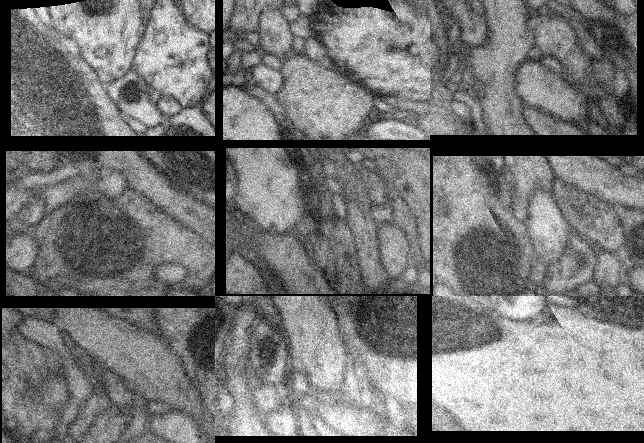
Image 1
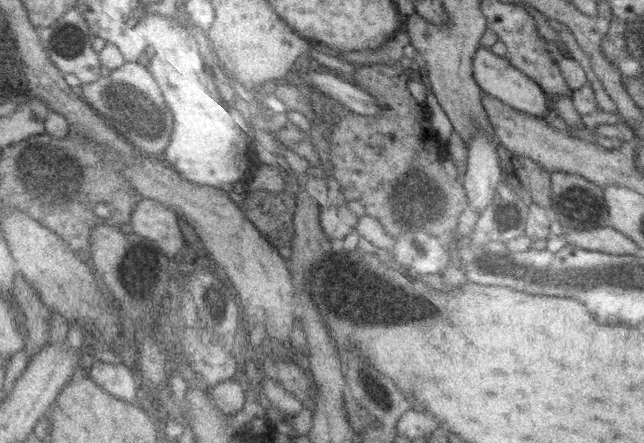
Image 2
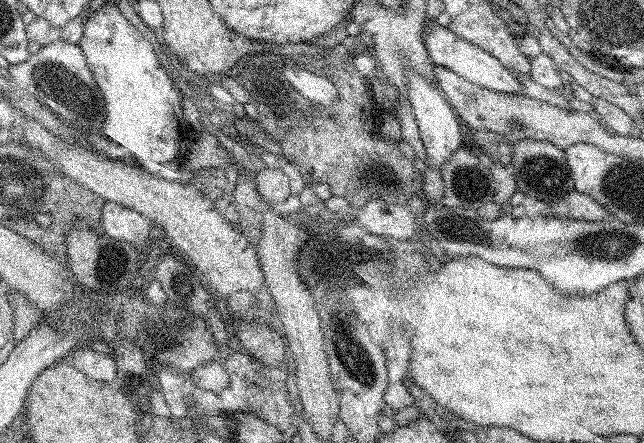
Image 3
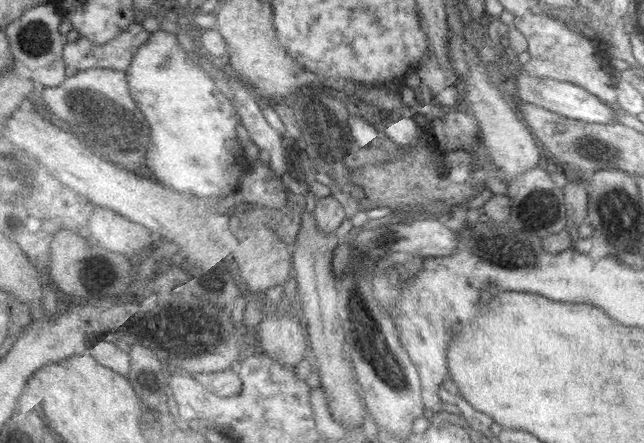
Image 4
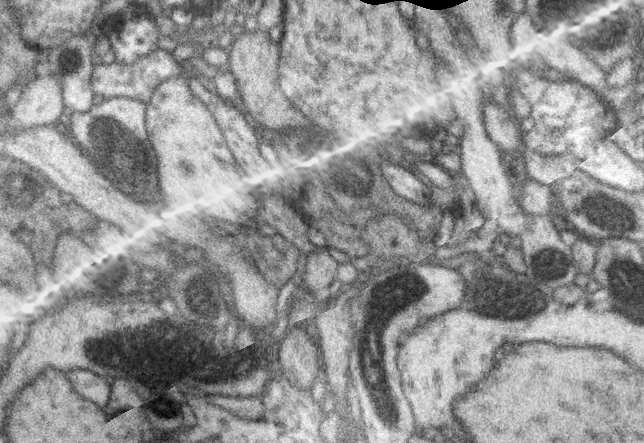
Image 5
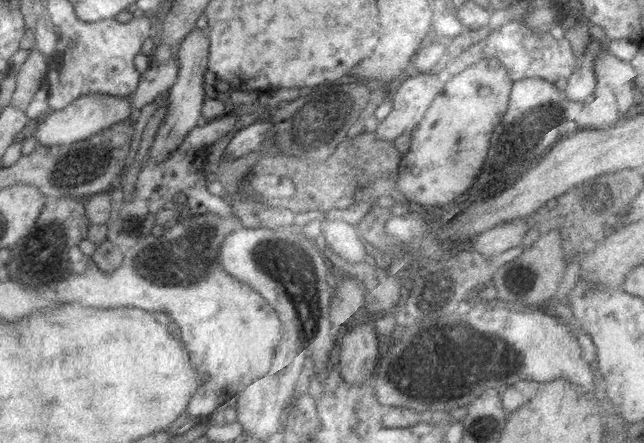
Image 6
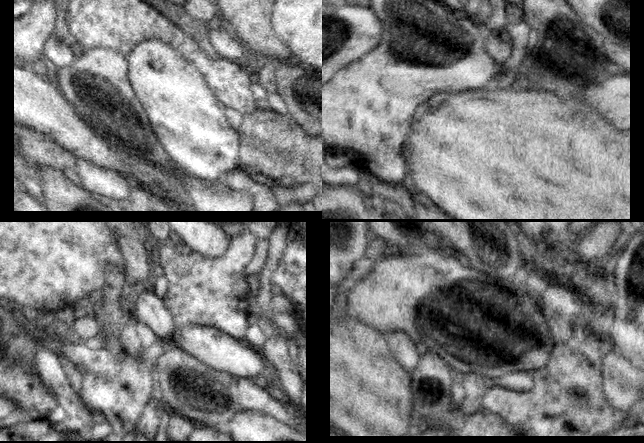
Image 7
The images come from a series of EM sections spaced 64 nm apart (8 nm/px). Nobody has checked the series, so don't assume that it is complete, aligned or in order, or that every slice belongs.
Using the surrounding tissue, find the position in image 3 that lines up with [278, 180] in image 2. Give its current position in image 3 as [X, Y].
[213, 150]

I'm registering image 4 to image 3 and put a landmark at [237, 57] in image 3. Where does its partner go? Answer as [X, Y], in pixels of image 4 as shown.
[299, 86]

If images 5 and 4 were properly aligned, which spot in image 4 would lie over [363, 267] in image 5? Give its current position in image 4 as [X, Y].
[370, 211]

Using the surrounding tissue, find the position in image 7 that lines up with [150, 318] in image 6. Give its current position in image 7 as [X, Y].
[449, 96]

